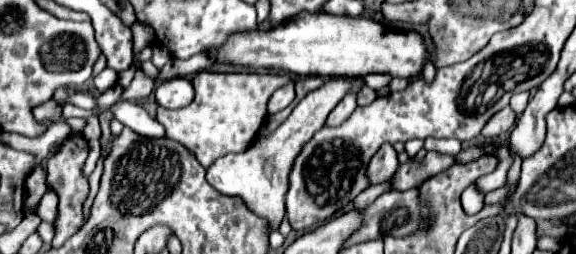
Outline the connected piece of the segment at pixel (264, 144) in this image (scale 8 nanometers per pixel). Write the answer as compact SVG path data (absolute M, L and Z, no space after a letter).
M361 79L325 81L323 87L311 91L305 99L301 99L299 105L293 109L293 113L277 129L273 129L267 135L257 135L255 141L251 141L251 145L243 153L227 153L225 157L219 157L207 169L209 185L221 195L239 197L249 211L267 221L267 233L277 231L285 217L285 193L289 189L289 171L293 167L295 157L301 153L303 145L325 125L327 115L345 97L345 93L349 91L357 93L361 87L363 87Z

